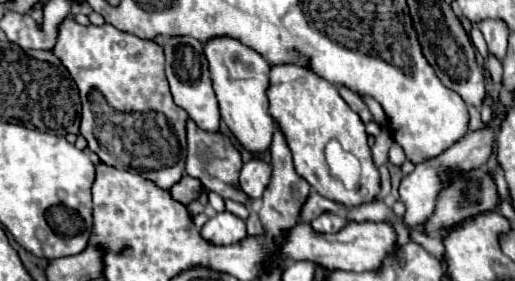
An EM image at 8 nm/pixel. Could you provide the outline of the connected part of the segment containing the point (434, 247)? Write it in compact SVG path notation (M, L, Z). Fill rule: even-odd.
M412 231L412 239L416 243L420 243L426 251L430 251L432 255L436 255L440 261L442 261L442 255L444 255L444 247L440 243L440 239L432 239L432 237L426 237L426 235L420 235L418 231Z

